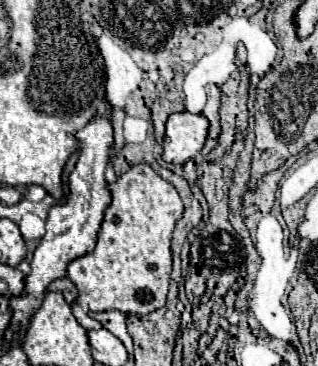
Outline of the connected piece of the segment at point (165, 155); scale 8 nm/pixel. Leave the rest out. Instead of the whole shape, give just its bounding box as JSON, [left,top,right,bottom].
[162,112,208,164]

